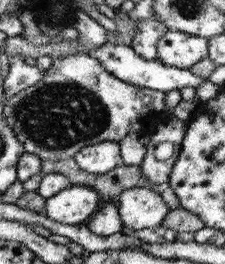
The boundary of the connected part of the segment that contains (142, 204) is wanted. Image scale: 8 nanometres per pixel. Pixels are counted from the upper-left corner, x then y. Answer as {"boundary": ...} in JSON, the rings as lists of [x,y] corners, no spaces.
{"boundary":[[[149,188],[124,189],[114,200],[122,227],[140,230],[161,225],[169,209],[159,191]]]}

